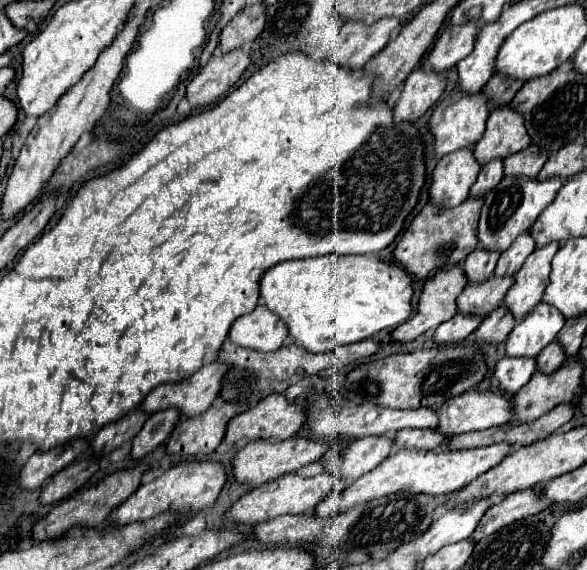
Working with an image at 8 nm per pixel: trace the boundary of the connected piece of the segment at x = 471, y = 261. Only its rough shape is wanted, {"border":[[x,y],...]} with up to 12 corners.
{"border":[[486,249],[466,257],[470,283],[486,281],[494,273],[500,253]]}

